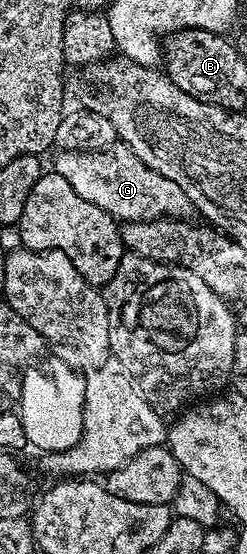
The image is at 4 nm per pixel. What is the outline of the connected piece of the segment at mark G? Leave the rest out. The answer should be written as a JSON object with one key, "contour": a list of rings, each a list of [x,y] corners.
{"contour":[[[122,145],[105,151],[59,151],[56,156],[54,174],[65,177],[80,197],[93,201],[93,205],[105,209],[117,221],[148,223],[154,219],[192,218],[193,208],[181,185],[149,169],[145,161]]]}

